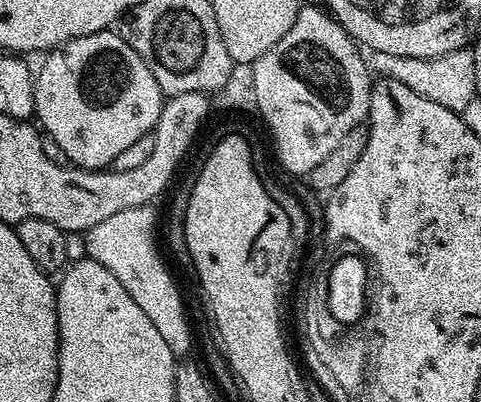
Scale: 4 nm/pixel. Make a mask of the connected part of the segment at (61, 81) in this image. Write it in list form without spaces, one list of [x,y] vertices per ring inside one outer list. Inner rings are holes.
[[[103,29],[93,35],[73,37],[65,44],[46,54],[43,66],[37,69],[35,79],[35,112],[42,132],[55,140],[70,164],[92,171],[103,171],[114,166],[115,157],[126,151],[137,139],[148,136],[154,130],[163,110],[165,94],[157,87],[153,71],[145,67],[145,59],[121,39],[118,32]]]

